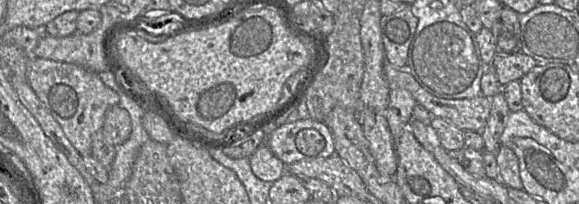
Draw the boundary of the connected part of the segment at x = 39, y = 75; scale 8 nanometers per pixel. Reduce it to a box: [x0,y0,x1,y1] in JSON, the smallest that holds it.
[26,57,119,155]

